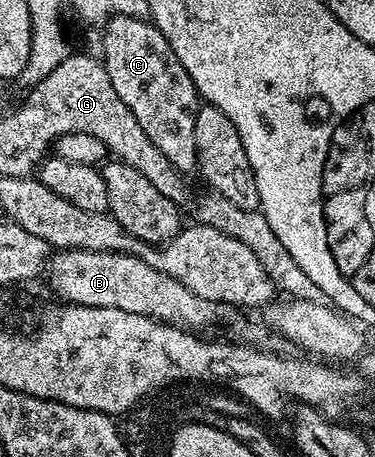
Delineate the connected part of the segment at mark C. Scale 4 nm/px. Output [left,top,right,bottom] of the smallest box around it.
[102,16,201,174]

